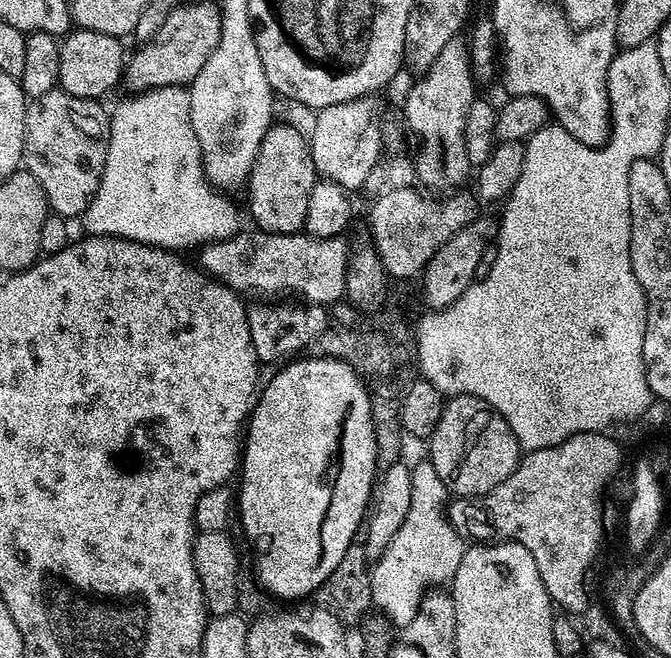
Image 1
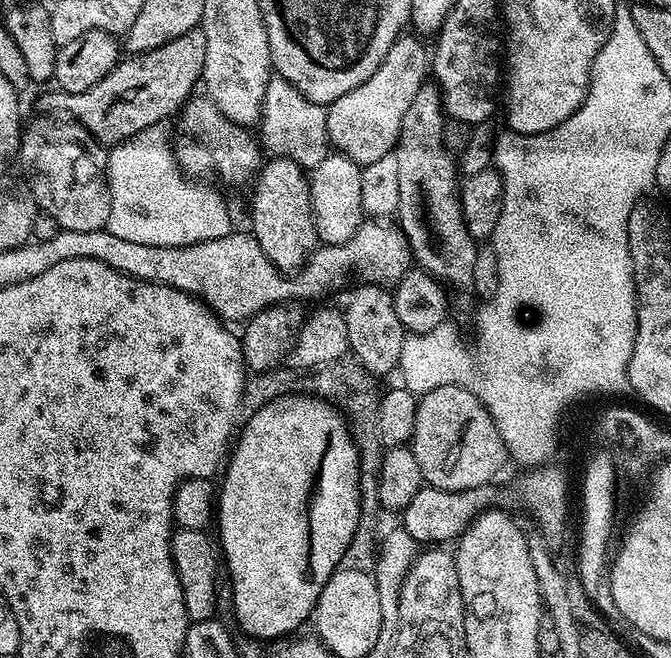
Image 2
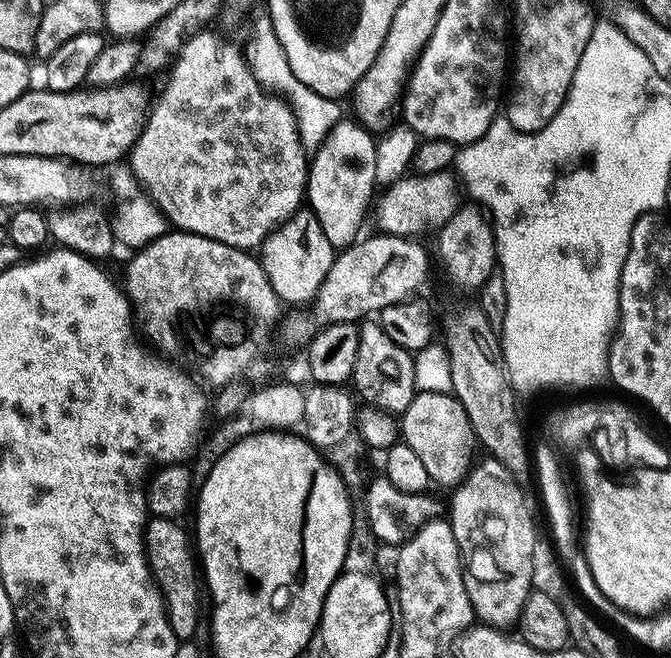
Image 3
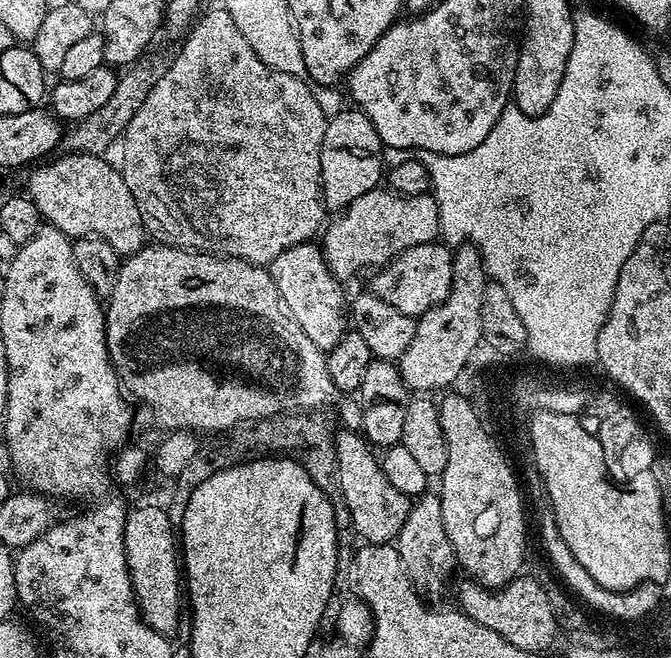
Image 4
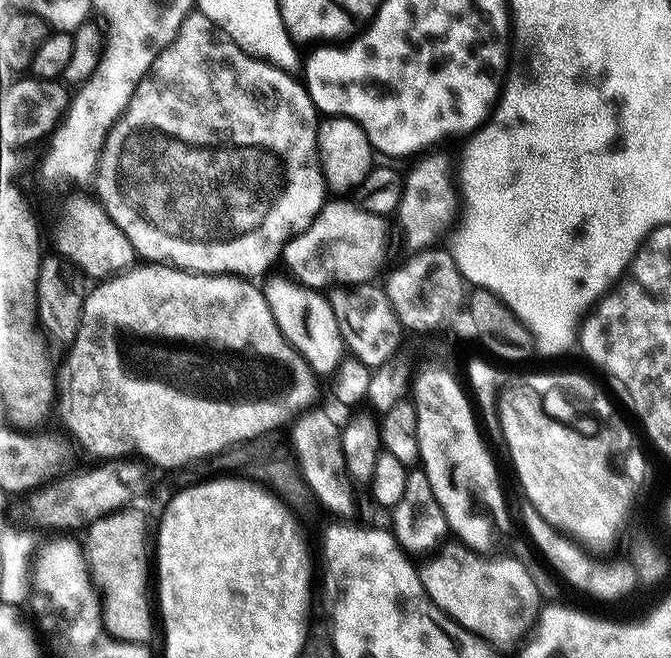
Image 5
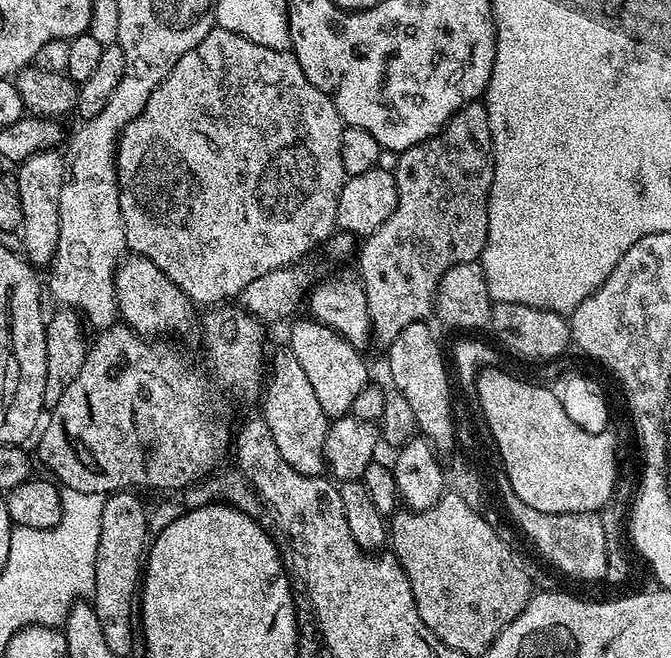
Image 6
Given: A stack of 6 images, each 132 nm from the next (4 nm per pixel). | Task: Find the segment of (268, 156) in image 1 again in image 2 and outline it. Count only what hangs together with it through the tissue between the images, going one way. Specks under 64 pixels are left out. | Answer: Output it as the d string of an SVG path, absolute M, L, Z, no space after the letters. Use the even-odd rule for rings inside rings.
M285 156L269 159L258 174L252 194L252 228L258 246L266 250L266 258L280 272L291 274L300 271L309 256L316 251L318 241L312 199L310 198L309 173Z

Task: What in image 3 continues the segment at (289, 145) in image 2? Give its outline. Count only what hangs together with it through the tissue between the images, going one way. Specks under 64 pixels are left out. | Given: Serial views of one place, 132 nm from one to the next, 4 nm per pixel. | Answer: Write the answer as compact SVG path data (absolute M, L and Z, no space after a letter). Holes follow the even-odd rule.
M261 18L248 40L248 48L243 49L244 58L248 61L248 68L254 74L254 78L263 86L266 92L278 96L292 110L296 119L296 126L302 146L306 150L315 150L324 143L330 134L330 130L342 119L340 104L335 100L326 98L310 86L298 82L294 70L290 70L290 62L286 62L286 50L282 50L282 42L278 42L278 34L274 26L267 19Z

